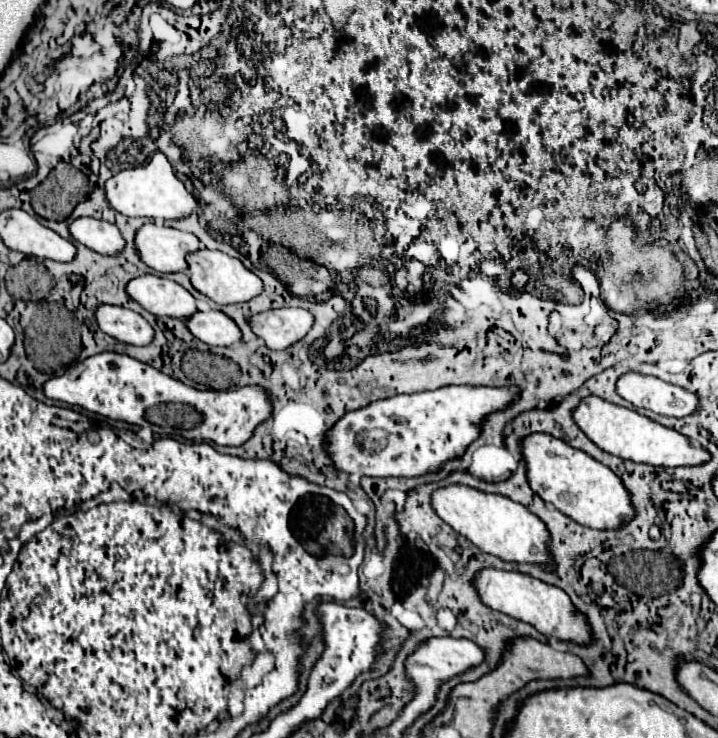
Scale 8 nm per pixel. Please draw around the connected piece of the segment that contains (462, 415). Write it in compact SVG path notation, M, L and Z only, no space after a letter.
M451 385L435 391L395 395L389 399L375 401L363 409L349 411L337 421L337 425L327 433L325 449L333 459L335 467L345 473L361 473L367 477L419 477L425 473L437 473L441 467L457 457L463 457L465 449L481 435L483 421L497 411L505 411L509 405L517 403L521 395L519 387L471 387L471 385Z

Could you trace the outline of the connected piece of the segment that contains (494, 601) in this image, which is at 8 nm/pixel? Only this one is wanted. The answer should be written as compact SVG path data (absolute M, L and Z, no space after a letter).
M499 569L481 571L475 581L475 587L485 605L533 625L545 637L555 637L559 641L569 641L569 643L577 643L577 645L593 643L593 631L589 629L587 617L571 603L569 595L559 587L547 585L547 583L543 583L535 577L523 575L523 573L499 571Z

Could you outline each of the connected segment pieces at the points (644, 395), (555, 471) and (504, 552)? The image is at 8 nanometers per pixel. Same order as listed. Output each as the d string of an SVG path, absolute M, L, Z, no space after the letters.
M627 373L617 381L617 391L635 407L677 419L693 415L699 407L699 397L695 393L651 375Z
M529 435L523 439L523 455L527 461L527 477L531 489L545 501L553 503L561 513L591 529L621 529L635 519L635 509L623 481L603 463L587 453L569 447L551 435Z
M451 485L433 493L433 509L447 525L467 537L483 553L495 555L503 561L535 563L541 565L545 571L555 571L555 565L551 565L549 557L551 533L547 531L545 523L523 505L503 495L483 493L465 485Z

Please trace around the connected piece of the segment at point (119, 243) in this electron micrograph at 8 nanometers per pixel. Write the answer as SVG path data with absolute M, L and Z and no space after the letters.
M81 217L69 225L69 231L75 241L101 253L101 255L119 255L125 247L125 239L113 223Z

